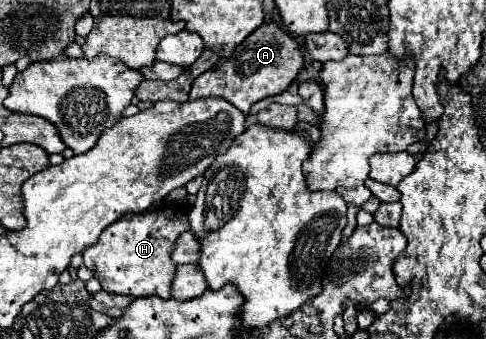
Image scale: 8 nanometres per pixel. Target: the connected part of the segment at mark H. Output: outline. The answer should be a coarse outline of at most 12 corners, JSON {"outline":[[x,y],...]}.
{"outline":[[184,204],[126,214],[84,250],[110,294],[170,298]]}

